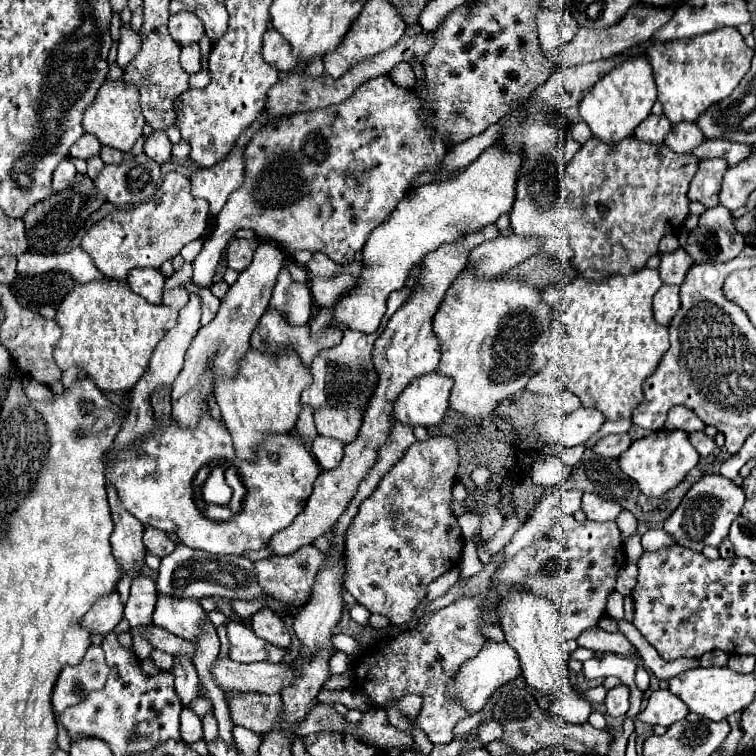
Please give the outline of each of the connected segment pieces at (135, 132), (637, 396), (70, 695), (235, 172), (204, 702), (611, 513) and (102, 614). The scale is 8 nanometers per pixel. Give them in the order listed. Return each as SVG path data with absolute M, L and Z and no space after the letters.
M107 80L99 88L95 102L91 106L87 106L85 116L83 116L85 132L93 134L103 146L111 146L121 152L129 152L133 148L137 138L143 134L143 126L145 126L145 118L141 114L141 106L139 106L139 90L131 88L131 84L127 84L123 80L119 80L119 82Z
M643 268L631 276L609 276L603 282L585 282L575 278L571 282L557 282L541 292L541 300L551 308L551 320L561 328L563 356L567 388L581 400L585 408L597 408L607 420L631 418L633 408L643 400L643 380L647 380L659 366L661 356L669 348L669 330L653 318L651 300L661 288L657 270Z
M89 646L83 660L75 666L65 666L59 672L59 678L53 686L53 710L61 714L65 708L79 704L85 700L93 690L103 688L107 680L109 668L105 664L103 648L101 646Z
M233 148L233 152L225 160L217 162L213 168L199 168L191 176L191 194L195 198L205 198L209 202L209 214L217 216L229 194L237 190L243 180L243 150Z
M197 696L197 700L193 700L193 704L189 706L197 716L205 716L205 712L211 710L211 700L207 700L205 696Z
M583 494L583 512L593 522L609 522L609 520L617 520L623 508L613 500L603 500L595 494Z
M117 592L101 598L81 620L81 626L93 634L111 632L123 618L123 604Z

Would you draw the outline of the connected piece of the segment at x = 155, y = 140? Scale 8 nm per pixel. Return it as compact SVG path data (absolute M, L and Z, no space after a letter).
M153 132L145 140L145 154L147 158L155 160L157 164L165 164L171 160L171 142L165 132Z

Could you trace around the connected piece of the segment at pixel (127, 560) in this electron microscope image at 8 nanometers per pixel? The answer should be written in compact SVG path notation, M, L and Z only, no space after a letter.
M107 482L107 494L109 494L109 506L115 522L115 530L111 534L111 546L113 554L121 564L121 572L129 574L141 574L141 568L145 564L145 546L141 542L143 536L143 524L131 512L127 512L115 492L115 486Z

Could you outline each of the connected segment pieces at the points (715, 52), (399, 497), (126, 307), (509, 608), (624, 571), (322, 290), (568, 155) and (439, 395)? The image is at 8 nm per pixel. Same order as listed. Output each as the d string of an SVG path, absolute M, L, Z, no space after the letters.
M721 28L703 36L693 36L689 40L653 44L645 56L649 56L653 68L659 92L657 100L663 104L665 116L677 124L699 118L711 104L727 98L747 74L753 50L747 48L743 36L735 28Z
M435 436L435 438L429 438L425 442L415 442L411 444L411 448L403 454L403 458L381 478L381 482L377 484L377 488L373 490L373 494L369 498L365 498L361 504L359 504L359 512L357 516L353 518L349 530L347 530L347 536L345 536L345 558L347 558L347 572L345 572L345 588L353 594L353 598L363 604L369 612L375 612L375 614L383 614L391 620L391 624L405 624L413 618L413 612L415 612L415 606L425 598L427 594L427 586L437 580L441 574L445 574L447 570L451 568L457 568L459 560L461 560L461 550L463 550L463 538L461 538L461 528L459 528L459 522L457 518L453 516L451 512L451 488L455 484L455 478L457 478L457 466L459 466L459 456L457 456L457 444L455 440L447 438L447 436Z
M127 282L75 284L55 316L63 334L53 356L61 370L77 364L103 392L127 392L143 376L157 342L177 324L177 318L179 314L169 306L149 304L131 292Z
M511 592L499 608L499 624L505 632L505 640L519 654L525 682L531 688L539 688L541 692L551 696L549 704L551 716L569 724L583 724L587 722L593 708L581 698L581 692L577 692L571 682L571 670L567 666L569 660L567 640L561 638L557 620L559 612L551 604L551 600L533 596L529 592Z
M627 562L621 570L619 570L619 576L617 576L617 592L623 594L623 596L629 596L633 586L635 586L635 580L637 580L637 566L633 562Z
M341 274L341 276L335 276L335 278L315 278L311 280L311 292L313 292L313 298L315 302L321 306L321 308L329 308L333 306L339 296L343 296L351 284L355 284L355 276L351 274Z
M567 138L563 144L561 144L561 152L563 152L563 162L565 164L569 164L571 162L571 158L573 158L573 154L579 150L581 146L573 140L573 138Z
M437 372L421 376L419 380L411 382L411 386L407 386L405 392L395 400L393 418L413 428L435 426L443 420L449 408L449 392L449 378Z

